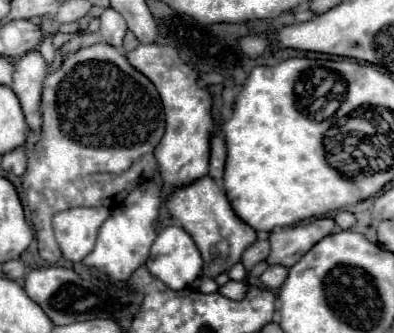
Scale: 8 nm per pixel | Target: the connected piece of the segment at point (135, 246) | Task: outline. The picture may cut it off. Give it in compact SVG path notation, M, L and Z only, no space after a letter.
M155 180L143 182L103 222L103 226L99 228L99 236L97 236L93 252L87 254L81 260L81 264L99 268L115 280L127 280L139 266L145 264L149 256L149 248L155 240L155 220L159 216L159 206L161 206L161 198L159 198L159 188Z

